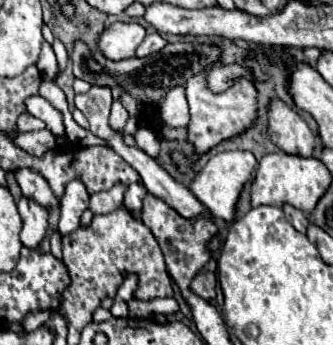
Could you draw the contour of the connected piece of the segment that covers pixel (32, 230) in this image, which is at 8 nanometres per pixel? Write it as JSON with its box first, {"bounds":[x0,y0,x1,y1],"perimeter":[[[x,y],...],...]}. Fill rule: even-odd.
{"bounds":[18,195,48,247],"perimeter":[[[22,195],[18,201],[18,211],[24,223],[20,233],[22,243],[26,247],[38,247],[48,231],[48,209],[42,209],[42,205],[38,205],[34,199]]]}

